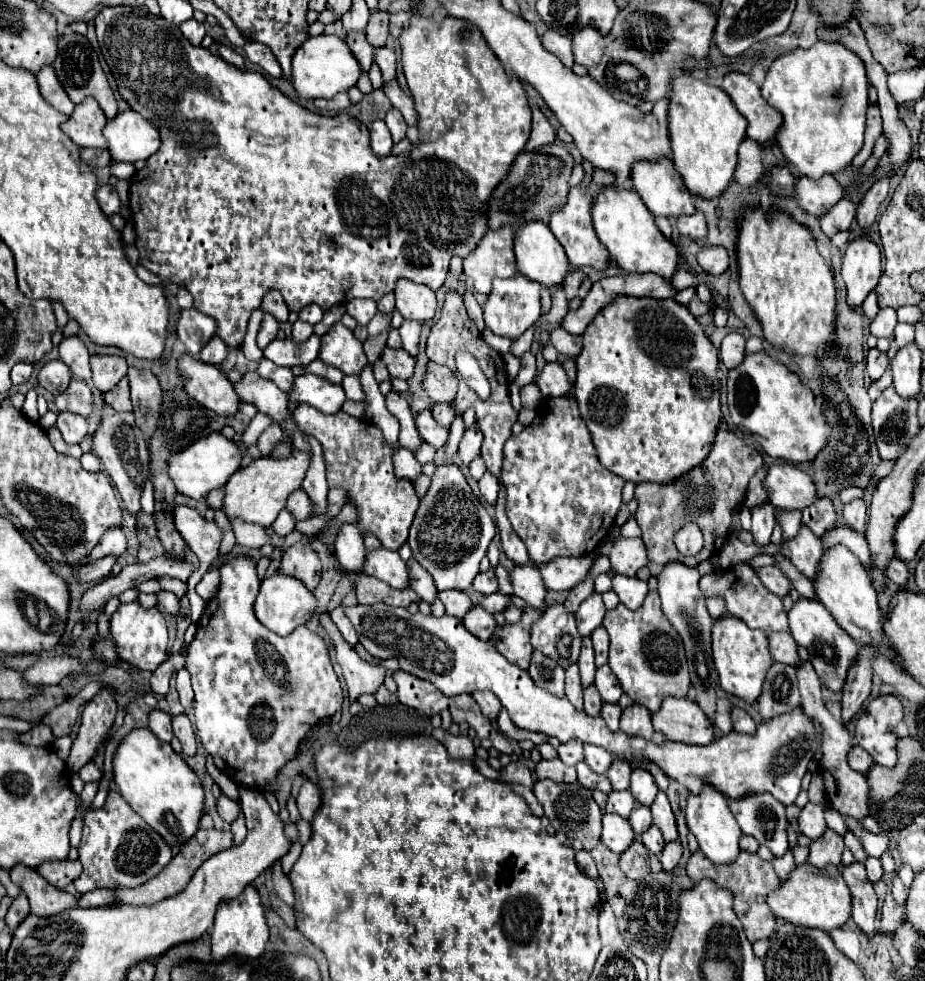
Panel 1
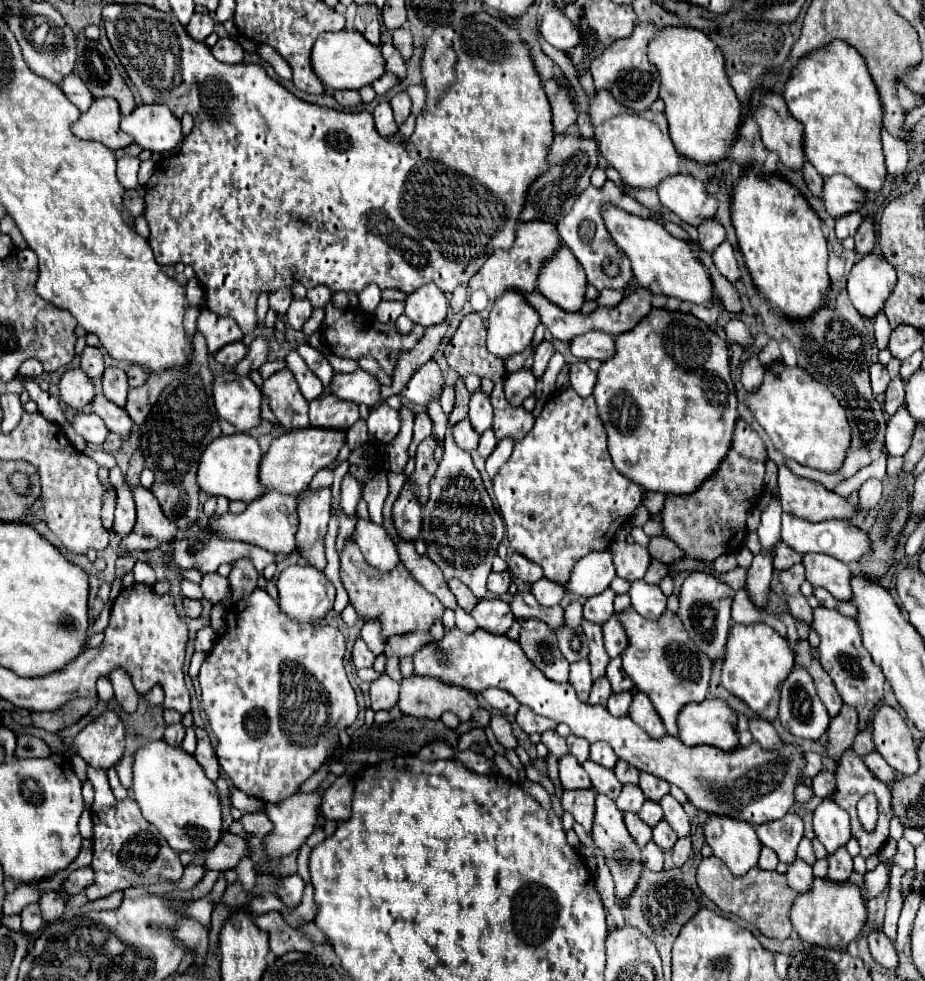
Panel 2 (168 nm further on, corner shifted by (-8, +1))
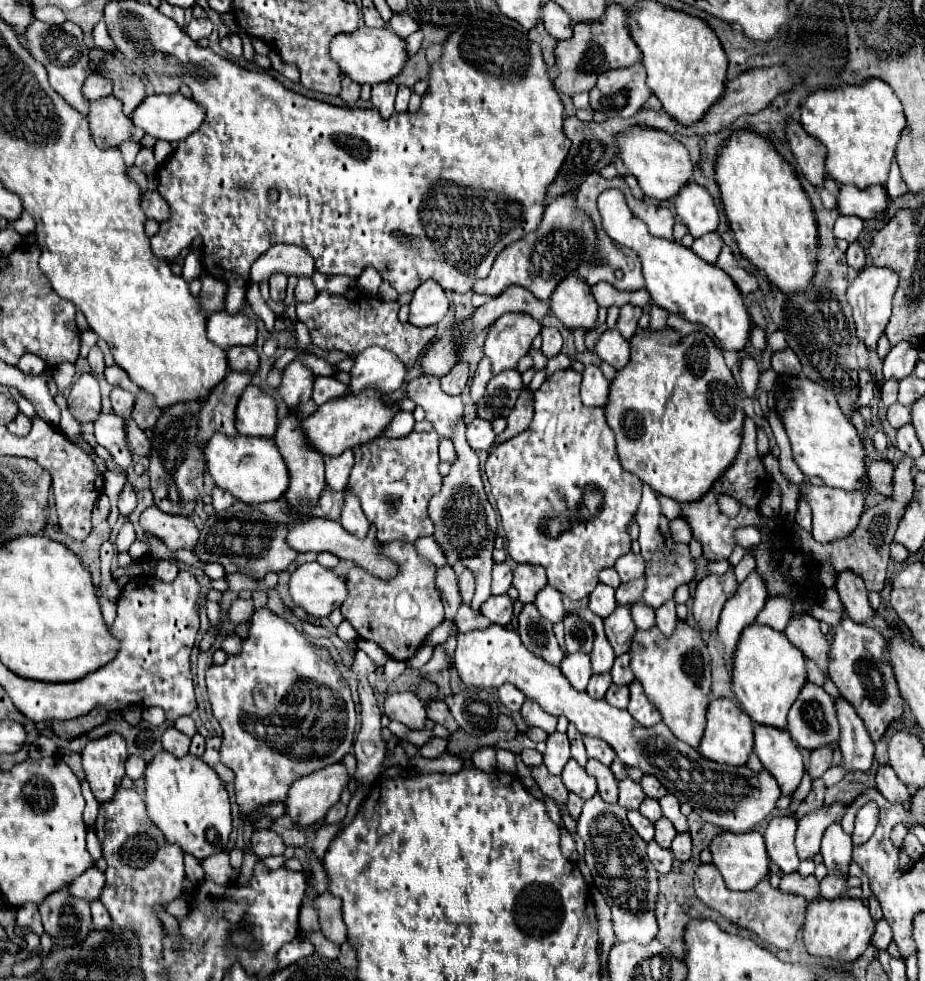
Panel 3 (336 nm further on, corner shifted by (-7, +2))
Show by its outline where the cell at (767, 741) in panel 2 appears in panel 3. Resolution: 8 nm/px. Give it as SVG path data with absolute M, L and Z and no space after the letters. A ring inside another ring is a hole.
M754 724L754 742L754 752L762 766L776 778L782 796L790 796L804 776L802 754L790 734L786 730Z

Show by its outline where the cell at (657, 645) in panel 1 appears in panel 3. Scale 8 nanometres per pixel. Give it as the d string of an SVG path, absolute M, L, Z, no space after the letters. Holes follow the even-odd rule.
M678 622L678 628L670 640L666 640L658 628L646 632L638 630L630 656L634 676L644 686L646 696L660 710L662 720L668 724L672 734L692 748L698 748L704 736L706 710L710 704L710 654L700 638L700 632L686 622Z

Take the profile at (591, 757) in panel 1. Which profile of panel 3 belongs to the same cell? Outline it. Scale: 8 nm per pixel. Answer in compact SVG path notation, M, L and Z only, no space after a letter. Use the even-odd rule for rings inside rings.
M584 738L584 746L586 746L586 752L588 752L588 758L596 758L600 760L602 764L612 764L612 760L616 758L616 754L612 752L610 744L598 740L598 738Z

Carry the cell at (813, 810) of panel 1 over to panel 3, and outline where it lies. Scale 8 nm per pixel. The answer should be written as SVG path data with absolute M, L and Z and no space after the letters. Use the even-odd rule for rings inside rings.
M832 824L822 838L822 856L828 874L848 878L848 866L852 862L852 840L840 824Z

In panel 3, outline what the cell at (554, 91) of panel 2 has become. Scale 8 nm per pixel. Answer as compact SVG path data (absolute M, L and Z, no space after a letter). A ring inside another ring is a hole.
M612 4L612 6L608 6L602 22L574 24L572 38L558 42L556 66L560 72L554 78L554 86L560 94L574 96L578 92L594 88L600 72L612 70L612 68L628 68L640 60L642 60L642 54L638 52L638 46L634 44L628 28L626 28L626 10L618 4Z

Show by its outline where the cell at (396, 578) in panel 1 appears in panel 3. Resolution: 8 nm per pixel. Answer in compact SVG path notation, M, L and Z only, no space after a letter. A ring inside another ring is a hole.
M346 486L344 488L344 506L342 506L342 516L340 516L340 524L344 526L346 532L354 534L354 536L364 536L370 528L370 522L366 520L362 508L360 508L360 500L356 494L352 494L352 490Z

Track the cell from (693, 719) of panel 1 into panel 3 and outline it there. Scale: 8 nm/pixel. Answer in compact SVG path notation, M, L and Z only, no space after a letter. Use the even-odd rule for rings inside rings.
M728 698L712 700L712 704L708 706L708 726L706 726L698 752L704 758L714 760L718 764L744 766L748 762L752 750L754 750L754 732L752 732L750 716L734 700L728 700Z

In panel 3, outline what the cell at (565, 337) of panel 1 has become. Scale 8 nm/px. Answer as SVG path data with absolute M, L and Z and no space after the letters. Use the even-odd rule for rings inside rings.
M618 328L606 330L596 344L596 354L616 370L622 370L630 360L630 342L622 338Z

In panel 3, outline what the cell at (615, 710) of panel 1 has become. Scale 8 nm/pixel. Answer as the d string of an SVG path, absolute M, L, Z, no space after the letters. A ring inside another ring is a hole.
M612 684L608 688L608 692L606 692L606 702L612 704L612 706L616 706L616 708L626 708L628 706L628 698L630 698L628 686L616 686L616 684Z

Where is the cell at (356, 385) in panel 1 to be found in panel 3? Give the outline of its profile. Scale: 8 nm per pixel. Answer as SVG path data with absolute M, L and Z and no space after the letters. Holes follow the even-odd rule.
M398 412L390 424L390 428L382 434L382 436L388 436L388 438L402 438L402 436L408 436L414 428L414 416L410 412Z

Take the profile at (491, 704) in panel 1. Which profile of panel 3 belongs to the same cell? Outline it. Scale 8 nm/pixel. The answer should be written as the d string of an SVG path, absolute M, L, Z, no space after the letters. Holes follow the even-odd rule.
M502 684L502 688L498 688L498 698L500 698L500 702L504 704L506 710L520 712L526 696L522 696L522 692L514 684Z

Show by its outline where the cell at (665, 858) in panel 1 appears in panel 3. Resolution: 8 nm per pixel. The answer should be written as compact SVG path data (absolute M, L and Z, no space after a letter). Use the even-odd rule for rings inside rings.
M688 832L676 834L676 838L672 840L670 850L674 852L674 856L676 856L680 862L690 860L690 852L692 852L692 840L690 840L690 834L688 834Z

